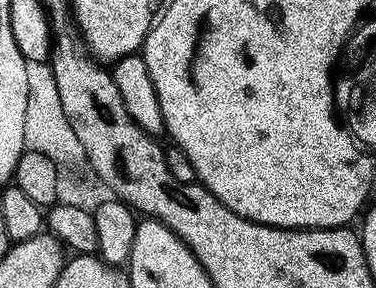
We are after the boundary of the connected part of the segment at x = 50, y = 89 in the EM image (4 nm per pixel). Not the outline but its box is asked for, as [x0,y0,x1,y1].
[25,60,109,211]

